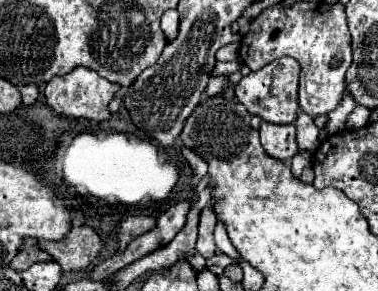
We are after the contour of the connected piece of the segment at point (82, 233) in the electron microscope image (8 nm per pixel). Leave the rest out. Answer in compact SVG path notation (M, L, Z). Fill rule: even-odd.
M73 227L65 241L39 241L41 249L45 249L63 271L85 271L99 257L103 243L99 235L87 227Z

